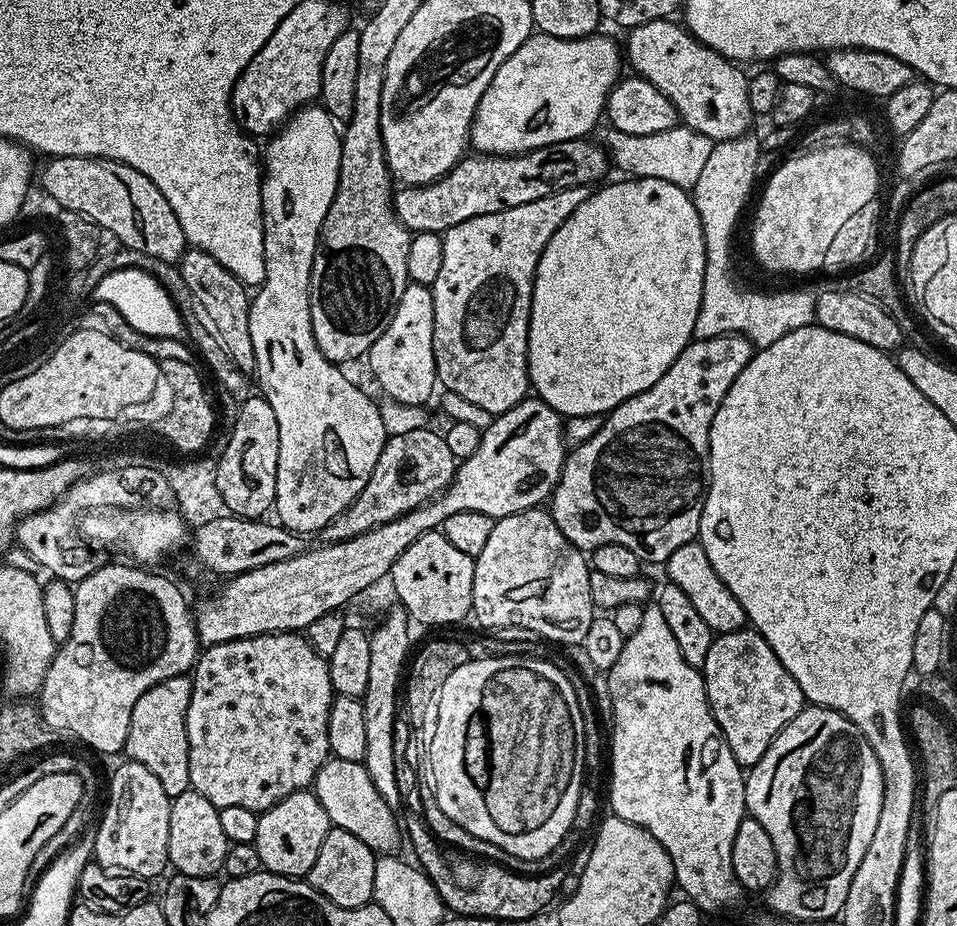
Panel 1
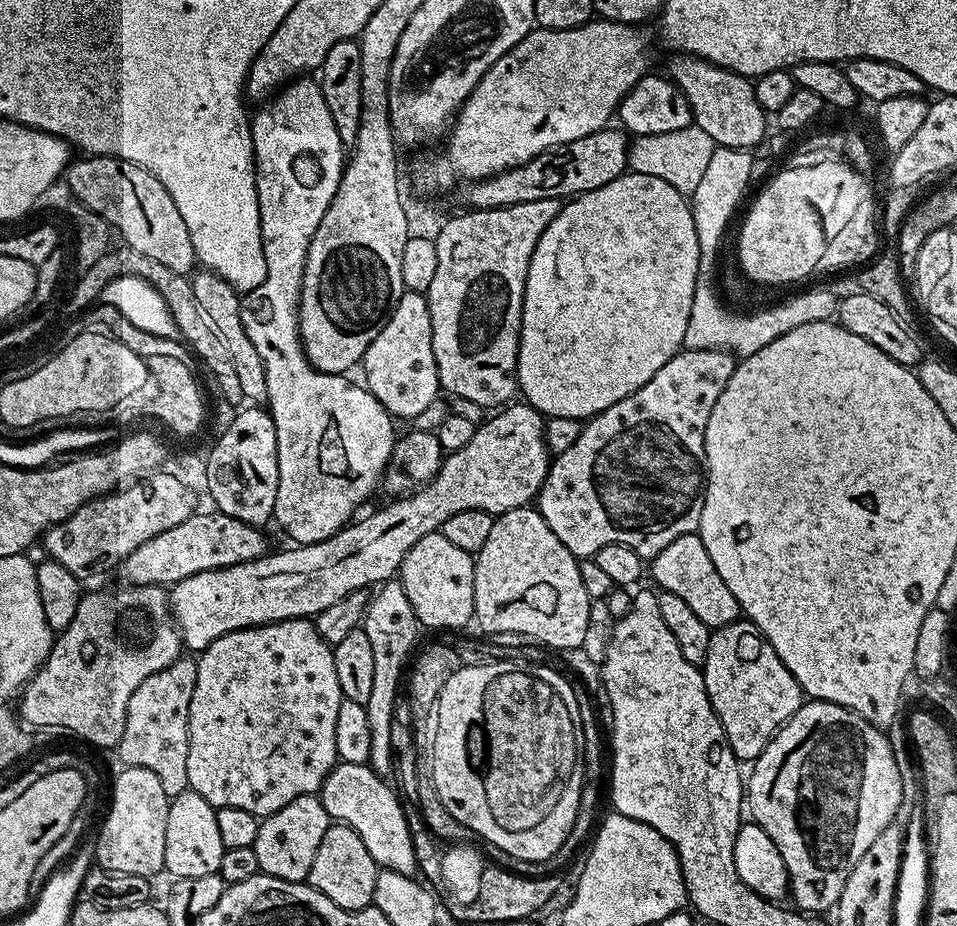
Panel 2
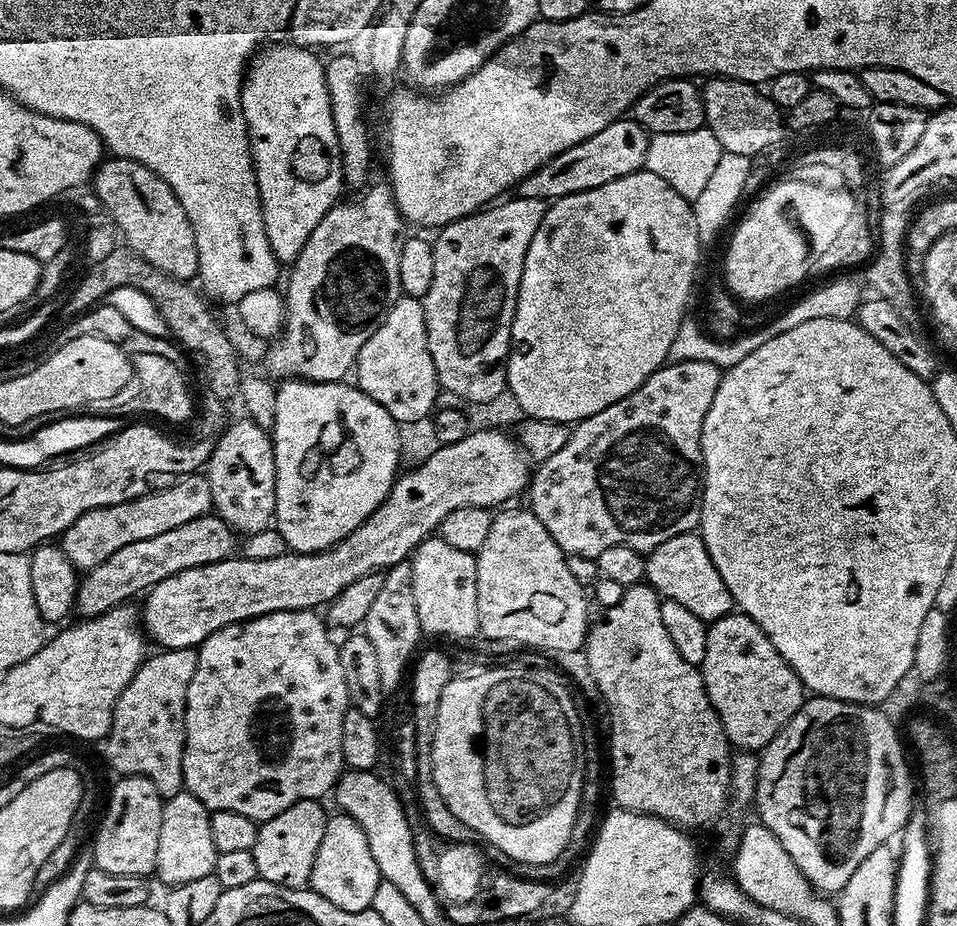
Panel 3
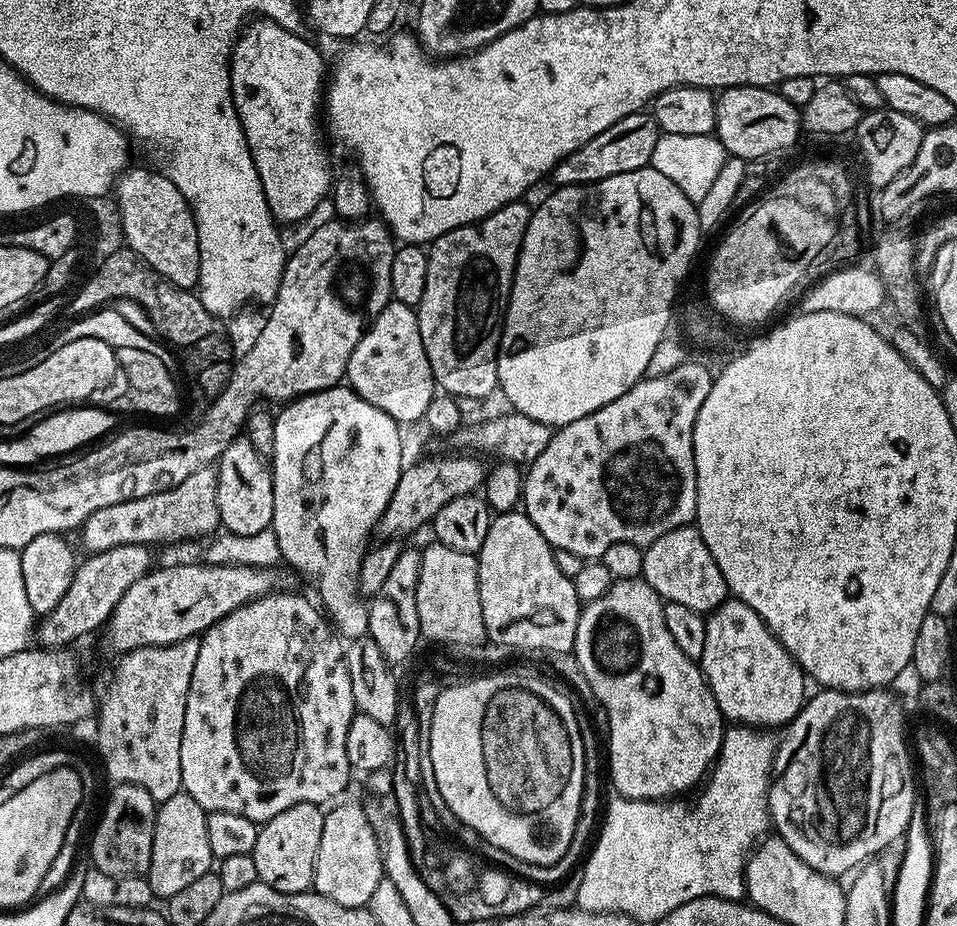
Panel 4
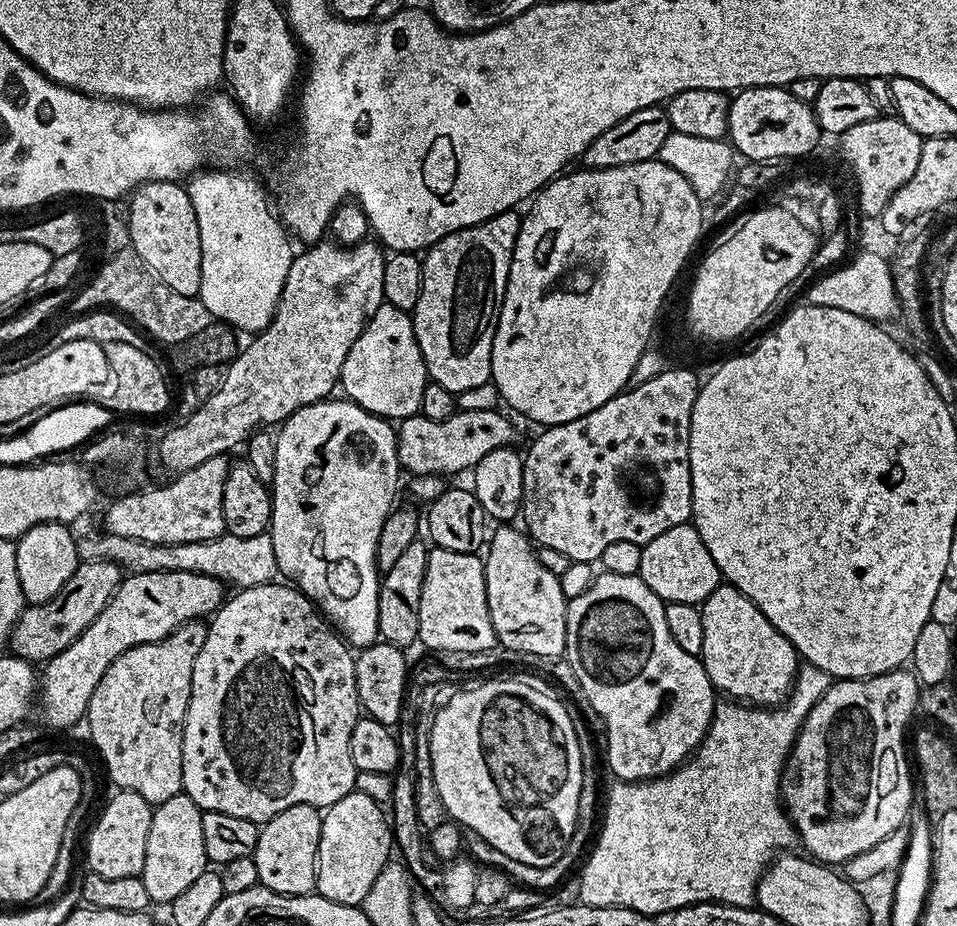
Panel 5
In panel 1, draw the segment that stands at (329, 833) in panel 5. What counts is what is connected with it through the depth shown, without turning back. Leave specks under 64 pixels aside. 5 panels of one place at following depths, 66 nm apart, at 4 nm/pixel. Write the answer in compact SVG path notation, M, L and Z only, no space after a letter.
M332 826L326 834L326 842L322 842L322 850L318 850L318 858L314 858L314 866L310 866L306 880L330 902L343 908L361 908L364 904L373 903L374 866L377 859L377 853L366 846L362 838L354 838L354 834Z

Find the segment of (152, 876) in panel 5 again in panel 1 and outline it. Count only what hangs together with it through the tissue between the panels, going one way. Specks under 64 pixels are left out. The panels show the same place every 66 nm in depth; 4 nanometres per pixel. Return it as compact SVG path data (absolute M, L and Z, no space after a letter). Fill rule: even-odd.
M191 790L171 797L168 863L179 874L216 876L224 867L229 842L222 831L220 809ZM176 867L176 868L175 868Z

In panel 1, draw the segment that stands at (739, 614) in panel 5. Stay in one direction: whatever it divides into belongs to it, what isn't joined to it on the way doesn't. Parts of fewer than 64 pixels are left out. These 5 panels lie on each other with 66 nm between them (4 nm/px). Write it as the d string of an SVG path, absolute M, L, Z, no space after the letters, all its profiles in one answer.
M751 626L713 635L702 675L710 710L734 754L734 758L741 766L756 764L770 744L774 742L775 736L806 707L802 690L790 674L790 670L786 670L786 666L782 666L778 654L774 654L770 642L766 642L766 638L762 638L762 634Z

